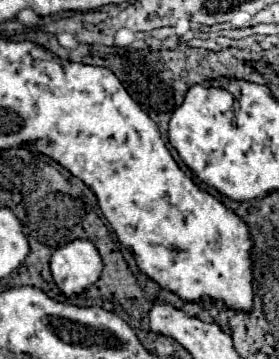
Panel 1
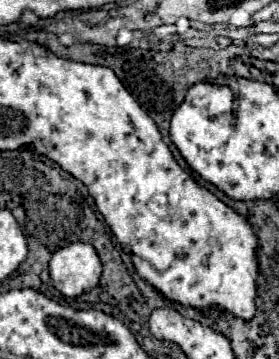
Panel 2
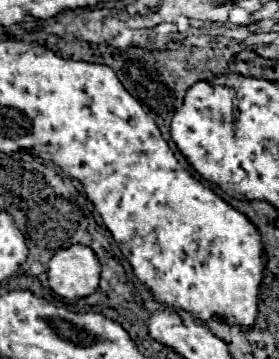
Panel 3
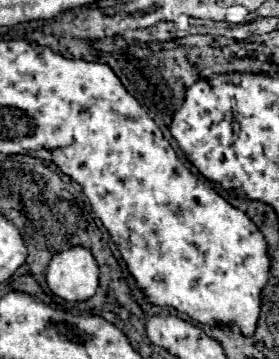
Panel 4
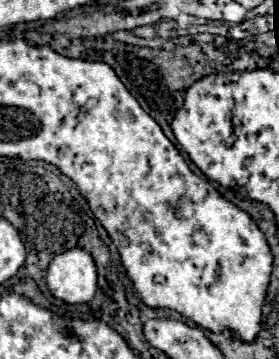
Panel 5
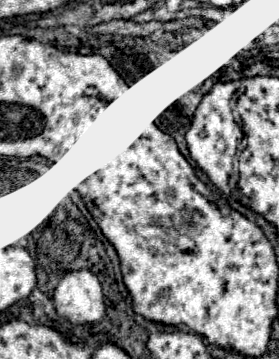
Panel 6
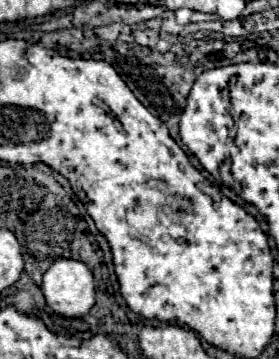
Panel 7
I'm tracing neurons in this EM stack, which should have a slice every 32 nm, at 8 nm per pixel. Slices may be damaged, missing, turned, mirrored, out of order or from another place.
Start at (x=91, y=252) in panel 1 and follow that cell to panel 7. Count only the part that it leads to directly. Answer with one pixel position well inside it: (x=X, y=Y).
(x=68, y=286)

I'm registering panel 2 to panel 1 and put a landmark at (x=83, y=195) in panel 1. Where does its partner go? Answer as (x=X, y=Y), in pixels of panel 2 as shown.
(x=83, y=195)

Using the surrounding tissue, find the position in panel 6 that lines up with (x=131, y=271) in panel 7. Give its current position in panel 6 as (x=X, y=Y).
(x=138, y=281)

